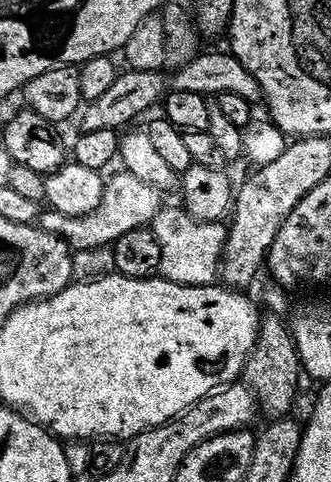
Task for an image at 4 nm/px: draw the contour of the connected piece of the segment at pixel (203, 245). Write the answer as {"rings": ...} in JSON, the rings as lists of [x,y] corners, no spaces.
{"rings":[[[166,206],[154,219],[152,231],[162,245],[158,272],[163,279],[190,288],[211,286],[219,279],[228,231],[225,223],[197,220],[181,207]]]}

